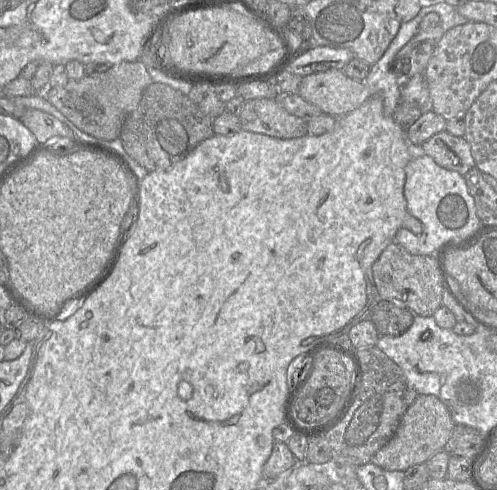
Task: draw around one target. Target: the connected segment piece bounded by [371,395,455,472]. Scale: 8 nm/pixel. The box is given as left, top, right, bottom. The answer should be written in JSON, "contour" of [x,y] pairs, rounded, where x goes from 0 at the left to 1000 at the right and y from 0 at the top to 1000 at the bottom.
{"contour":[[[841,806],[809,849],[801,873],[783,898],[748,935],[746,943],[779,961],[815,963],[827,951],[857,945],[877,922],[895,916],[915,863],[899,829],[873,806]]]}

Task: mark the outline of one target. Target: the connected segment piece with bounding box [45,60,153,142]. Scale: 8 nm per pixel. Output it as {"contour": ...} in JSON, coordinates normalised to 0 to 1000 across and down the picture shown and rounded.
{"contour":[[[280,122],[245,124],[195,155],[141,163],[131,176],[101,178],[91,200],[159,265],[199,284],[225,290],[239,282],[249,243],[280,214],[290,184],[308,169],[296,137]]]}

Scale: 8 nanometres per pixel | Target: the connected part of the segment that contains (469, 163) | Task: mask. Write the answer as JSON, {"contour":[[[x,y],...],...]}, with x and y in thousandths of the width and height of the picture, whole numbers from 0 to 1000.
{"contour":[[[887,267],[851,290],[847,302],[879,337],[930,359],[956,341],[946,296],[930,278]]]}

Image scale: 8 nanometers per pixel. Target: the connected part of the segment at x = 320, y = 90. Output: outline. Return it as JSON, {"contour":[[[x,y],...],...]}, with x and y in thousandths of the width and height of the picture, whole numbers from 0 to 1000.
{"contour":[[[660,141],[610,157],[600,192],[622,210],[638,216],[648,231],[688,237],[728,214],[742,198],[742,184],[728,163],[708,161],[688,143]]]}

